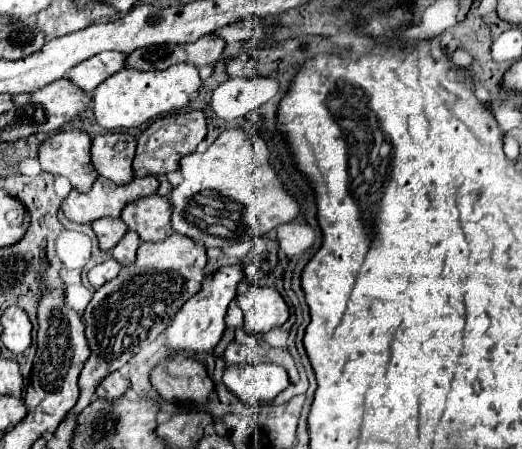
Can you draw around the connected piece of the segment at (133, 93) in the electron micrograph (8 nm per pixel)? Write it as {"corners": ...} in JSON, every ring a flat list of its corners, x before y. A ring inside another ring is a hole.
{"corners":[[175,64,169,66,167,70,153,70,153,72,123,68,95,88,93,96,95,118,105,130,137,128,157,116,175,114,181,108,185,108,191,96,201,88,201,84,203,82,199,78,199,70,193,64]]}

